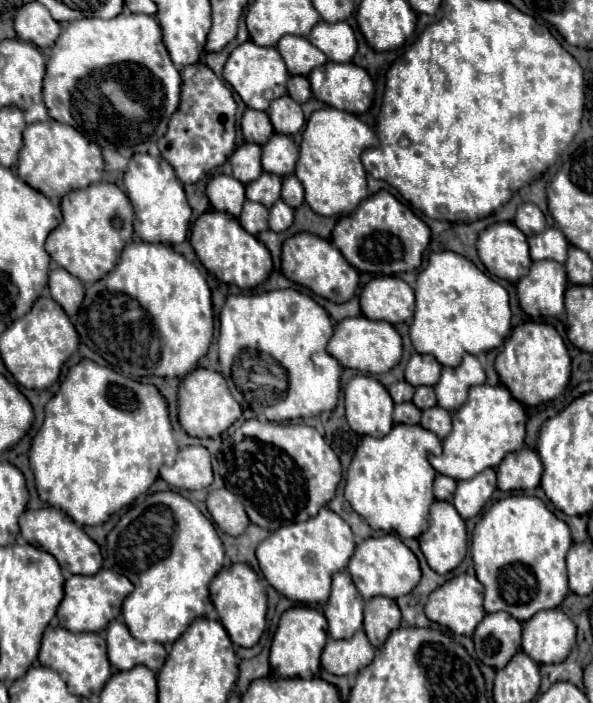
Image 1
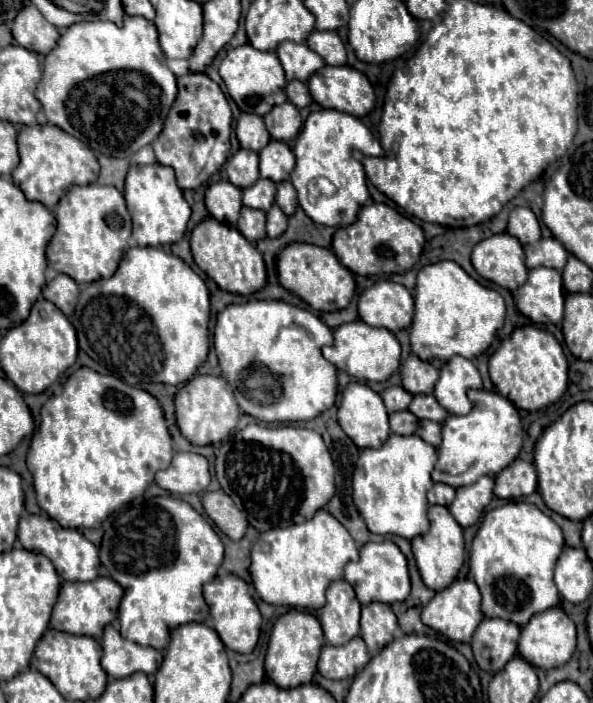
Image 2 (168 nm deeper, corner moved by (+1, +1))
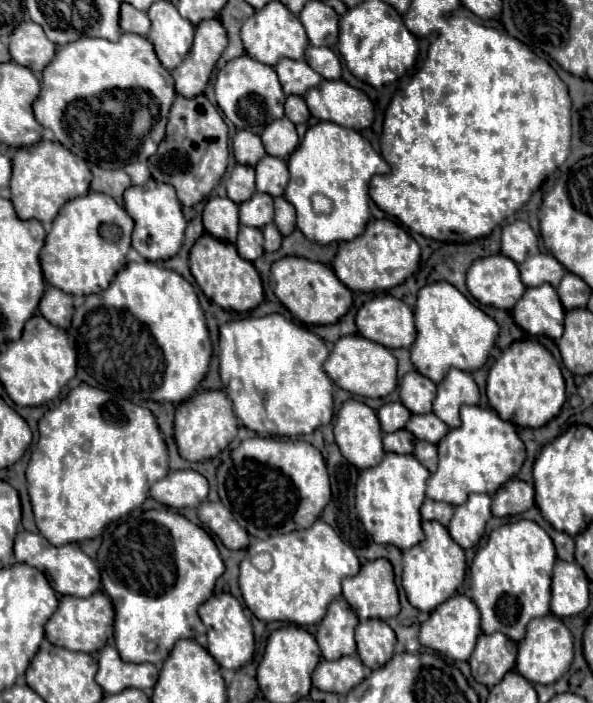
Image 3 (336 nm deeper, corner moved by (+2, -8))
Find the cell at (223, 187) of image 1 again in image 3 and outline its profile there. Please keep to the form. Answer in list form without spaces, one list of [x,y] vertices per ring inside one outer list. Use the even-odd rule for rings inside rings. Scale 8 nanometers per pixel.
[[[212,196],[204,206],[204,228],[218,240],[226,240],[234,244],[238,234],[238,204],[230,198]]]

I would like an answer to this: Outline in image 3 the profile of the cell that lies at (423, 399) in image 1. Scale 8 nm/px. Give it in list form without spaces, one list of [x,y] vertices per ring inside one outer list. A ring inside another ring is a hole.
[[[412,414],[406,422],[406,430],[414,432],[416,440],[430,440],[430,444],[438,444],[438,440],[446,436],[448,426],[434,414]]]

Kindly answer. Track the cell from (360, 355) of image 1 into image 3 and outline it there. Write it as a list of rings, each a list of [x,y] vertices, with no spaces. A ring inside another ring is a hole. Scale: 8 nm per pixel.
[[[360,334],[342,336],[338,342],[334,342],[330,356],[324,362],[324,372],[342,390],[364,396],[364,398],[384,398],[396,388],[396,358],[394,358],[394,354],[386,346],[376,344]]]

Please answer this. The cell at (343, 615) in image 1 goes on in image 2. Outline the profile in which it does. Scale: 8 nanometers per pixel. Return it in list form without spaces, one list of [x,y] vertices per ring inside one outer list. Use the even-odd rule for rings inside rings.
[[[345,579],[329,585],[327,603],[317,611],[327,643],[343,645],[359,633],[359,607],[357,595]]]

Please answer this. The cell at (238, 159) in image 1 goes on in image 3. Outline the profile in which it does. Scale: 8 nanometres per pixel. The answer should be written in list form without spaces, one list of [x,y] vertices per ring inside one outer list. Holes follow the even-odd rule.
[[[242,164],[234,166],[234,170],[226,176],[224,184],[226,184],[228,198],[234,200],[236,204],[242,204],[242,202],[250,200],[250,196],[256,194],[254,168],[252,166],[242,166]]]

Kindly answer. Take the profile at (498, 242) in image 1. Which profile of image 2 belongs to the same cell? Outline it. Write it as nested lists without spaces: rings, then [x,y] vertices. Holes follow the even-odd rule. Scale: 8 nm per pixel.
[[[499,233],[479,241],[473,249],[471,261],[481,277],[509,291],[515,291],[527,281],[525,251],[513,235]]]

